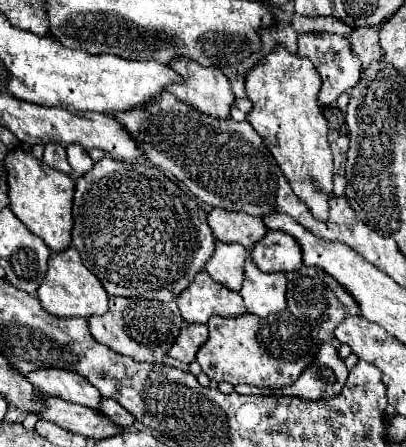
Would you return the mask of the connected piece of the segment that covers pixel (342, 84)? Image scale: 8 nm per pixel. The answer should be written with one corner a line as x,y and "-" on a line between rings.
303,33
297,37
297,53
307,57
315,69
319,71
319,77
321,77
321,89
319,89
319,103
321,105
331,105
335,103
335,99
355,87
355,81
359,81
361,77
361,61
353,55
351,51
351,45
345,37
339,37
339,35
331,35
331,33

